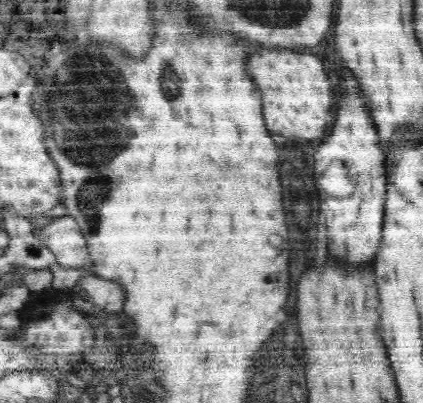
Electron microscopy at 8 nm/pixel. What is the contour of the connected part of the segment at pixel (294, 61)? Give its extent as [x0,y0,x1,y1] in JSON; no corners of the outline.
[248,48,332,140]

